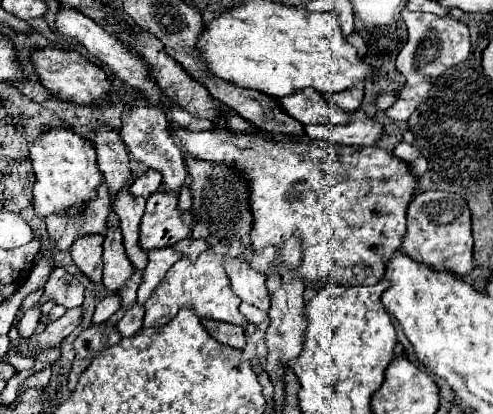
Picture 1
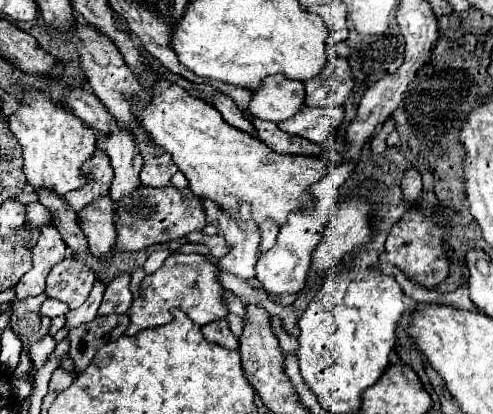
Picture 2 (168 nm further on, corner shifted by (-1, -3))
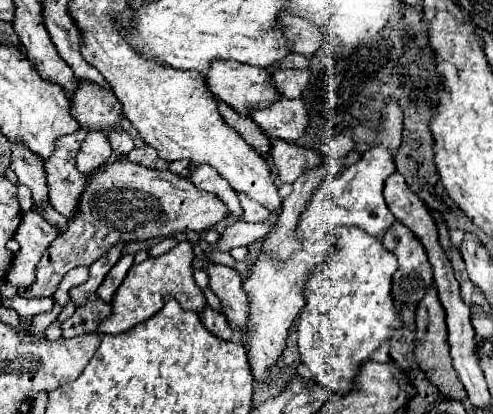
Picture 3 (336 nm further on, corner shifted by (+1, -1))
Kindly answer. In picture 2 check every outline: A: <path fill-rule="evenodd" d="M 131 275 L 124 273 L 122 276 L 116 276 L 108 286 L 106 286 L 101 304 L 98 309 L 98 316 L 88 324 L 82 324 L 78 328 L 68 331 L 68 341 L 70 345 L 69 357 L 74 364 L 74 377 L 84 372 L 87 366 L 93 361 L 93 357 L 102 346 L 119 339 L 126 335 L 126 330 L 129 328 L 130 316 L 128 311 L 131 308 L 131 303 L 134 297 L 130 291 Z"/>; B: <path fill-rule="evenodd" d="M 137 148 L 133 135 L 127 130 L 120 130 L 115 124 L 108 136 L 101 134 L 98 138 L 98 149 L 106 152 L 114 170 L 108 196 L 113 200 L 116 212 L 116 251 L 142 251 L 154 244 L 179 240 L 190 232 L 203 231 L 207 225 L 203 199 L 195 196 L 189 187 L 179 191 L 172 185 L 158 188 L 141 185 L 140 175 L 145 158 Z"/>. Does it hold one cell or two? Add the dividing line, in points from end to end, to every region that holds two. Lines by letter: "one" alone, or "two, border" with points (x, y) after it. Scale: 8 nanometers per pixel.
A: two, border (127, 313), (112, 313), (98, 316)
B: two, border (140, 184), (129, 196), (124, 196), (114, 203)

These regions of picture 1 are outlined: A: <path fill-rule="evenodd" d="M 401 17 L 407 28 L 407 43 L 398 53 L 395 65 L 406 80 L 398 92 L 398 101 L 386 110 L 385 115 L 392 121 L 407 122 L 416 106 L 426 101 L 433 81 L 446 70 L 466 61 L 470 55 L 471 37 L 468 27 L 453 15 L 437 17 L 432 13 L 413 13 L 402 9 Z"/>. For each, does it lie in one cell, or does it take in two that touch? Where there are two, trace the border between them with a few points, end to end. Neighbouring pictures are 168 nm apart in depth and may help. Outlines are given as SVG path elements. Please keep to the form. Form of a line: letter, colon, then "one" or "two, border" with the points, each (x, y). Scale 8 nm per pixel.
A: one

